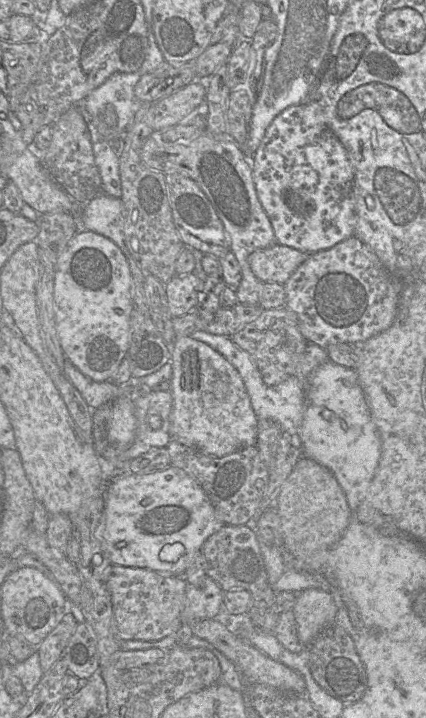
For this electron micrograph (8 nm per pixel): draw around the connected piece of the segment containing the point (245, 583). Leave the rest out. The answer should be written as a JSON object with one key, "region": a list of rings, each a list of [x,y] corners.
{"region":[[[223,525],[209,536],[201,547],[206,561],[206,575],[212,578],[225,592],[245,589],[250,593],[261,593],[269,586],[258,537],[253,525]]]}

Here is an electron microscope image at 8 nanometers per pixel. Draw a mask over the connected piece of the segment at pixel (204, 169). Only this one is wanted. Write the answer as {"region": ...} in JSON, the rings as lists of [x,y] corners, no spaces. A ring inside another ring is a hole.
{"region":[[[207,130],[186,142],[165,143],[148,137],[141,148],[140,157],[154,171],[180,173],[199,185],[221,220],[229,238],[230,251],[240,266],[242,278],[235,289],[238,302],[258,305],[262,282],[251,271],[248,258],[252,252],[277,242],[256,193],[250,157],[227,134],[215,135]]]}

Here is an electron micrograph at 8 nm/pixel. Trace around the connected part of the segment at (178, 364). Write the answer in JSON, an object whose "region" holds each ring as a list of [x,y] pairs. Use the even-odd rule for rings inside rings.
{"region":[[[180,336],[173,342],[170,362],[173,405],[169,430],[172,440],[212,457],[255,446],[258,418],[239,373],[224,356],[201,341]]]}

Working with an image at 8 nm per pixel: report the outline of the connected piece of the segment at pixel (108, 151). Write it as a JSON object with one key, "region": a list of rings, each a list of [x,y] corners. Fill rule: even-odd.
{"region":[[[96,140],[93,143],[95,163],[102,180],[102,192],[115,198],[121,198],[121,177],[119,156],[107,140]]]}

